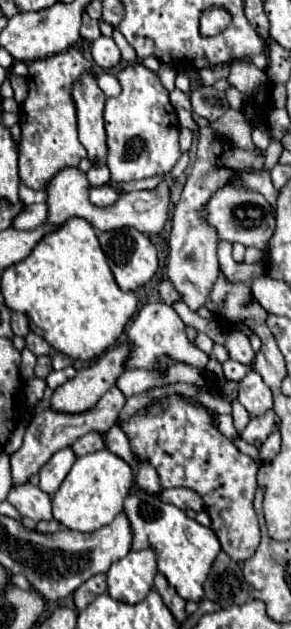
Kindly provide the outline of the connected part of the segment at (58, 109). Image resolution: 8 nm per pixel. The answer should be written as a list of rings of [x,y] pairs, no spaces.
[[[75,47],[29,63],[29,95],[19,109],[19,177],[35,191],[43,189],[57,171],[65,167],[77,167],[79,161],[87,157],[87,151],[77,137],[75,103],[71,103],[71,83],[75,83],[75,79],[79,79],[87,67],[95,71],[93,65]]]

